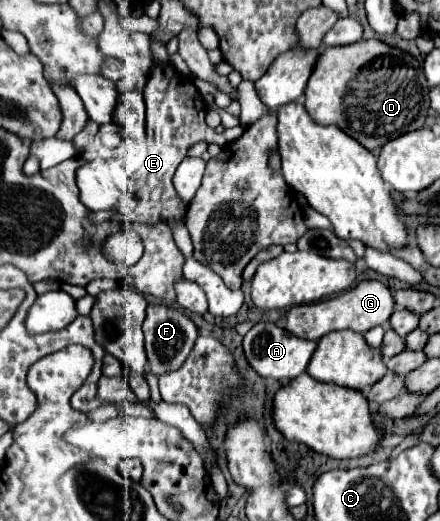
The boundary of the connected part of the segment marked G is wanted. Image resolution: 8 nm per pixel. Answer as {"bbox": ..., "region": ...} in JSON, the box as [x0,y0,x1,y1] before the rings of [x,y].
{"bbox":[286,279,394,341],"region":[[[364,279],[360,281],[354,289],[348,289],[332,299],[320,301],[320,303],[310,303],[304,307],[292,307],[292,311],[286,313],[286,329],[292,331],[298,337],[318,341],[324,335],[340,329],[352,329],[358,333],[366,333],[376,325],[386,325],[390,321],[390,315],[394,311],[394,297],[392,291],[376,279]]]}

